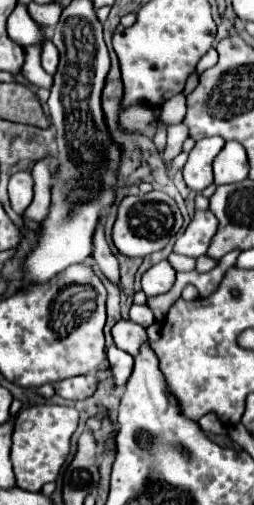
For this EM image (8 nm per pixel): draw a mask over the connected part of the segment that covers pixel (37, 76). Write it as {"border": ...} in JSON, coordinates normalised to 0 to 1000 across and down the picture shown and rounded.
{"border":[[[157,51],[165,67],[173,67],[173,79],[157,87],[126,87],[126,91],[102,91],[94,95],[94,127],[79,135],[79,150],[102,154],[118,166],[150,170],[150,174],[181,174],[197,178],[205,174],[205,150],[181,147],[181,139],[165,135],[157,127],[157,107],[165,107],[165,87],[189,79],[189,55]]]}

